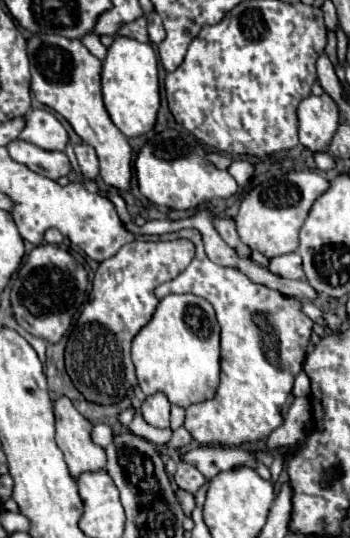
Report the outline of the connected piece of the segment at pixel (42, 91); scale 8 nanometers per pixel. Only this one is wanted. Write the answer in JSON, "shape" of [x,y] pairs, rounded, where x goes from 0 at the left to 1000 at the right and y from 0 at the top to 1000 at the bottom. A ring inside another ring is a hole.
{"shape":[[[91,63],[74,86],[91,134],[91,171],[103,186],[189,219],[211,245],[234,257],[234,264],[274,279],[286,297],[286,327],[303,342],[343,353],[366,353],[377,327],[377,275],[360,253],[326,234],[297,201],[286,171],[291,115],[263,104],[229,74],[177,71],[171,63]]]}

